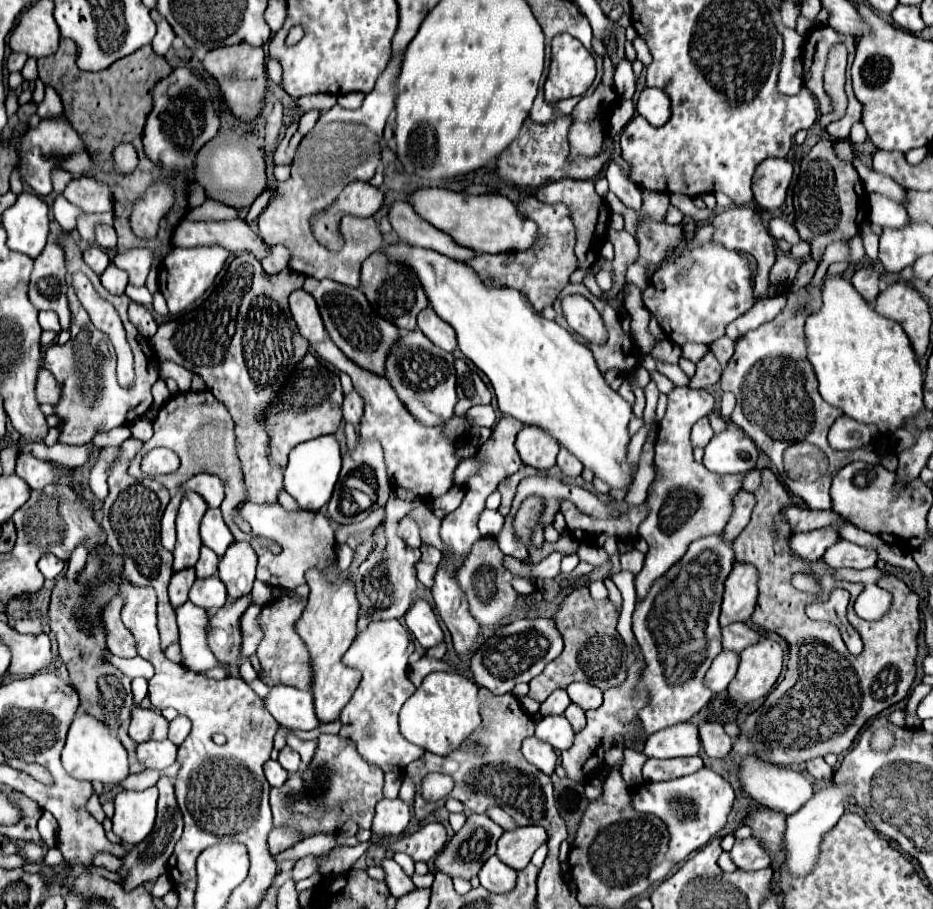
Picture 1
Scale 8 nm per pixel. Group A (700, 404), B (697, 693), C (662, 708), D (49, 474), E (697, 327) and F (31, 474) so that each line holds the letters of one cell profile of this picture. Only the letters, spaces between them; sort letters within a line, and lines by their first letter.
A
B C
D F
E

